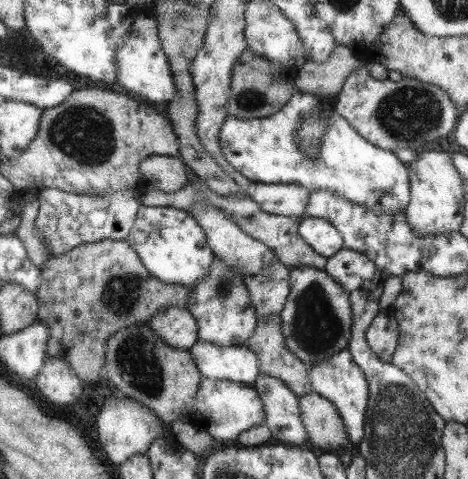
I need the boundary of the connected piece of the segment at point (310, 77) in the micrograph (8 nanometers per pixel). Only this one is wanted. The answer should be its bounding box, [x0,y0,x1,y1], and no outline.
[295,44,355,96]

